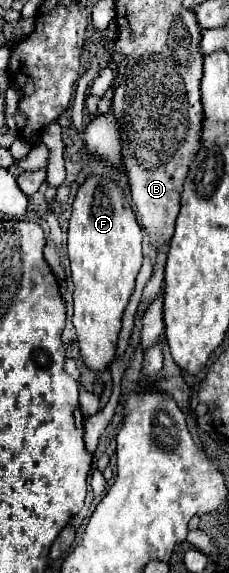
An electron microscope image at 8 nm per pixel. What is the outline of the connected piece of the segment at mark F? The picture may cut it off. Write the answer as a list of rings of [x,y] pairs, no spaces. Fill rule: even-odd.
[[[90,177],[78,189],[68,227],[68,257],[74,279],[72,323],[78,335],[80,359],[90,371],[102,373],[116,357],[118,335],[122,329],[122,315],[134,293],[136,275],[142,265],[142,229],[136,221],[136,215],[132,213],[132,207],[124,197],[124,191],[110,177]]]

